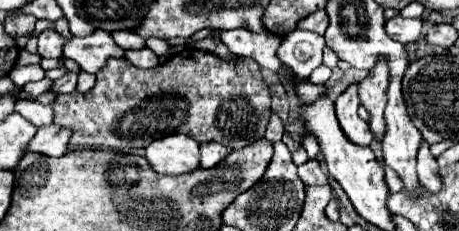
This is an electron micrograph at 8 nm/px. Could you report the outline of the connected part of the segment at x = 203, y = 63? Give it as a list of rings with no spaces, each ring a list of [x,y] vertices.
[[[183,49],[171,55],[167,63],[151,69],[139,69],[123,57],[107,59],[105,67],[97,73],[95,87],[89,93],[59,95],[53,103],[53,111],[55,123],[73,131],[69,147],[147,147],[151,141],[165,135],[185,133],[199,143],[217,141],[229,147],[229,151],[235,151],[263,139],[271,117],[271,95],[259,73],[259,65],[253,59],[235,57],[227,61],[209,51]]]

